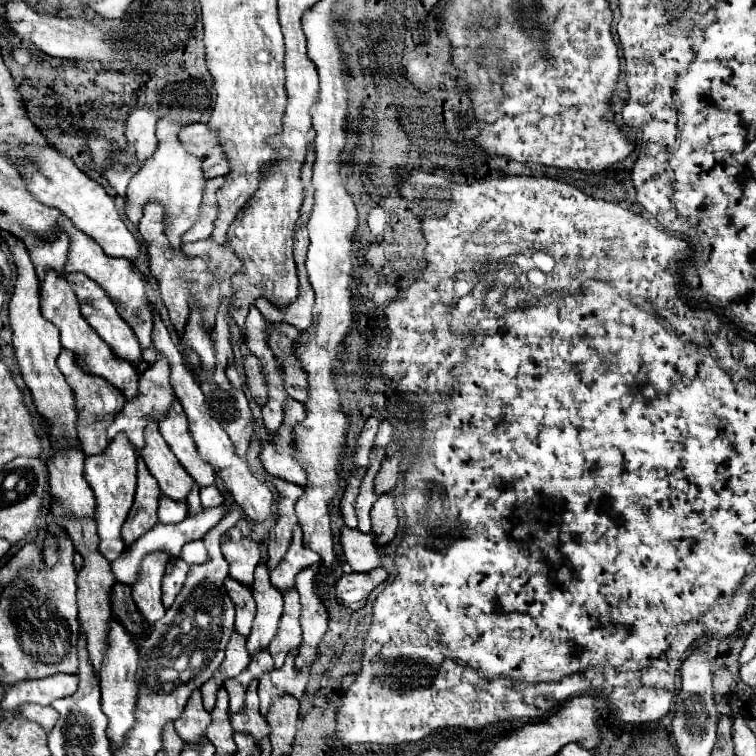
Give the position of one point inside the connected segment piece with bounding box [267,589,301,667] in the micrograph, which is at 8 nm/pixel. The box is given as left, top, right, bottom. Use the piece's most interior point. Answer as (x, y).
(288, 637)

